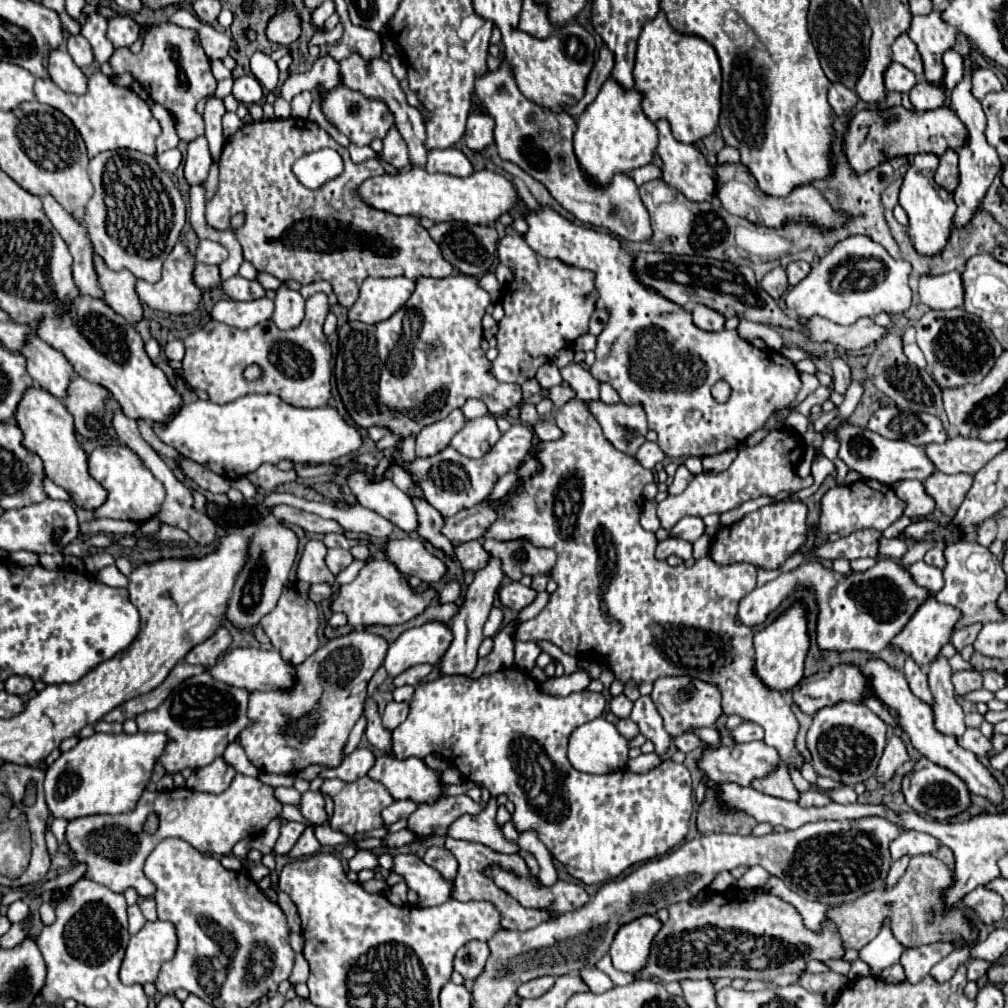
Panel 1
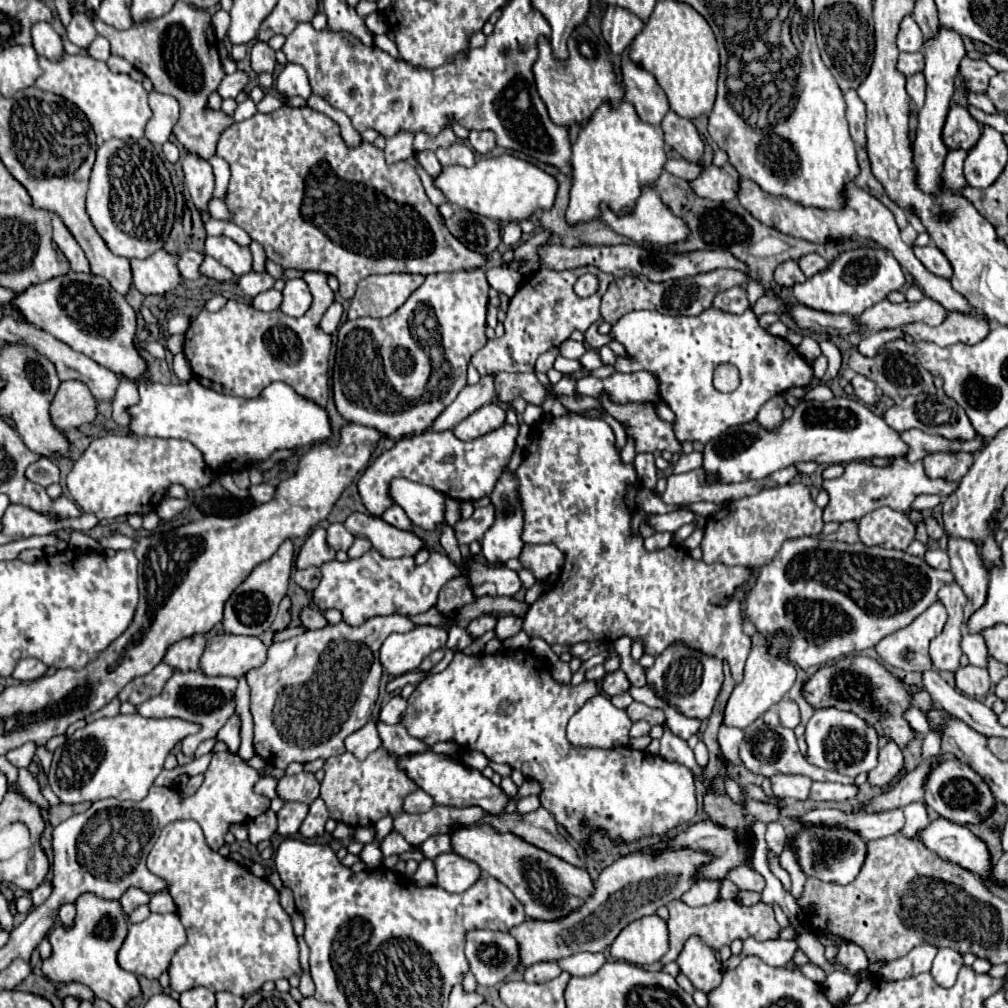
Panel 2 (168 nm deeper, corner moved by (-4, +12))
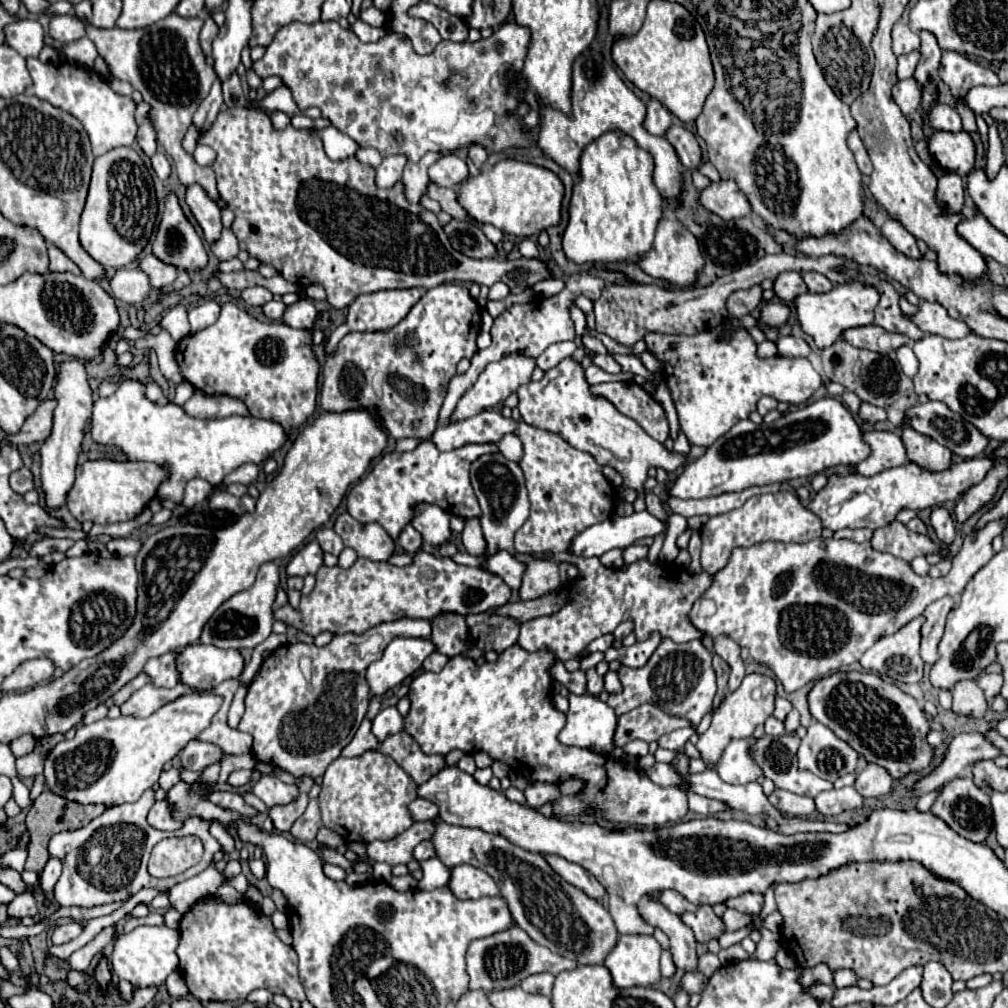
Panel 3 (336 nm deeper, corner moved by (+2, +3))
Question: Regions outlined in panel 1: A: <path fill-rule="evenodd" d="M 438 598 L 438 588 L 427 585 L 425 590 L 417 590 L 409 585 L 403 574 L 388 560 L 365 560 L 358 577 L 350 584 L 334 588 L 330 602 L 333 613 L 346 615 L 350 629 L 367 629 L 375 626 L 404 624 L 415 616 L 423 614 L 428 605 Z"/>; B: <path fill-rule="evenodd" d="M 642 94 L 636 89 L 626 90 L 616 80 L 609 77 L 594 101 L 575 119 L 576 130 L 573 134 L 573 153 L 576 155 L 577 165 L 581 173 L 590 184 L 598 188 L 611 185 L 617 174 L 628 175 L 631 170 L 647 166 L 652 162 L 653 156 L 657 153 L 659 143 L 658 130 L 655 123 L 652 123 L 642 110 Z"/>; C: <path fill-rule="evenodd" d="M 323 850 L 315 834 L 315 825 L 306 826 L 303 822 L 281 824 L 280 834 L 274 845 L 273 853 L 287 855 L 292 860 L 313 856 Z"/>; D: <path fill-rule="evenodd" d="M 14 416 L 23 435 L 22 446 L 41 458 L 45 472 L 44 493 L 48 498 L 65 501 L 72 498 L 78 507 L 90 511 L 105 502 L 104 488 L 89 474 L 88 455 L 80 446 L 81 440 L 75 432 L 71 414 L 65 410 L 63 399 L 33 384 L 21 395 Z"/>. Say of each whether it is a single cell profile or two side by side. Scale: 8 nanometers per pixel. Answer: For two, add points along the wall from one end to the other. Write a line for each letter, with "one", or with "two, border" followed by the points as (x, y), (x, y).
A: one
B: one
C: two, border (306, 826), (295, 841), (286, 854)
D: two, border (45, 477), (55, 481), (71, 497)

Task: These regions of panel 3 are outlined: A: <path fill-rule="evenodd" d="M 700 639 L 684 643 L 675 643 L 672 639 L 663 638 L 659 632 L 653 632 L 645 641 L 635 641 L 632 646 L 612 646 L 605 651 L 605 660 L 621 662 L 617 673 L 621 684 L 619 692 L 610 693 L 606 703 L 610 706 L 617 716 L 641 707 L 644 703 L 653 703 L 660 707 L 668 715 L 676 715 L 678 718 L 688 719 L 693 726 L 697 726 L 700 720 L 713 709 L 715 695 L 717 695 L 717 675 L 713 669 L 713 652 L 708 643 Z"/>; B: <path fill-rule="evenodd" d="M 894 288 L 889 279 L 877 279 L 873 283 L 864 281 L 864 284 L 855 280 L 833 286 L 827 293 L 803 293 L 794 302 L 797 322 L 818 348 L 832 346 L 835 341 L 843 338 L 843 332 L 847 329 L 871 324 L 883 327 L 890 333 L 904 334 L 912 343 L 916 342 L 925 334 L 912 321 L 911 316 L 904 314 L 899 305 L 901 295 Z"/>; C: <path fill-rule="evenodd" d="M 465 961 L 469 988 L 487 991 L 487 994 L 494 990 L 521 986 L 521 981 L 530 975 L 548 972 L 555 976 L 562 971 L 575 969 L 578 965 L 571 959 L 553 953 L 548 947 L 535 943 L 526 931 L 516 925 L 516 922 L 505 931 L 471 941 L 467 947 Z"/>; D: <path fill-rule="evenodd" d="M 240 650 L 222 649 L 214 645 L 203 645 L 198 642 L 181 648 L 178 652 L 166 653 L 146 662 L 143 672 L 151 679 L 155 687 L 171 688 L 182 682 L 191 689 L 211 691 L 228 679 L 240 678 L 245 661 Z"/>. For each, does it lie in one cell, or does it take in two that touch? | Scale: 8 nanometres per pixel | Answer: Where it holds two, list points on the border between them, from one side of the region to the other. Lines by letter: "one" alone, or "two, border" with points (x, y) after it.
A: two, border (662, 637), (647, 661), (641, 666), (633, 667), (621, 664)
B: two, border (863, 285), (873, 286), (879, 294), (873, 310), (873, 323)
C: one
D: two, border (177, 652), (176, 669), (180, 681)

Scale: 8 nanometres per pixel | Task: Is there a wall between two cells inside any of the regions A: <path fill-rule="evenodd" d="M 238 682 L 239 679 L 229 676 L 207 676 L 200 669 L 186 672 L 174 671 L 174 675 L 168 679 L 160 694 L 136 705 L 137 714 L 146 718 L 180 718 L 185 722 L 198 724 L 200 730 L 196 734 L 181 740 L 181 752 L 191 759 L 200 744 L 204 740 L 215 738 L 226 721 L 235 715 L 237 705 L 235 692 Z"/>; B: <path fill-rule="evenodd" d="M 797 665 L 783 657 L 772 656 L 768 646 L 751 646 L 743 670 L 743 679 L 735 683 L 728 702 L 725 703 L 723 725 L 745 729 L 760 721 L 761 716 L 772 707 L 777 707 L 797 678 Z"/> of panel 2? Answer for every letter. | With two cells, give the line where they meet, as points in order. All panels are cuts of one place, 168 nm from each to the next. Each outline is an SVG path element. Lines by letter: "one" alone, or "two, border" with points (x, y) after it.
A: one
B: one

